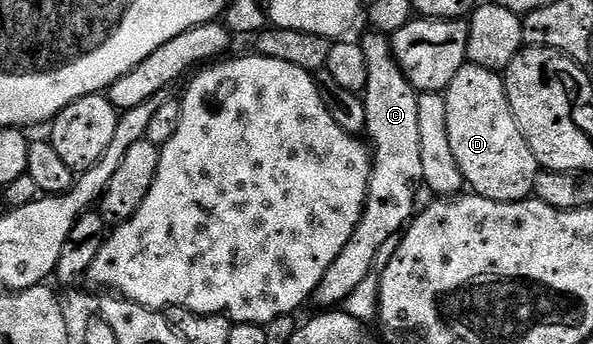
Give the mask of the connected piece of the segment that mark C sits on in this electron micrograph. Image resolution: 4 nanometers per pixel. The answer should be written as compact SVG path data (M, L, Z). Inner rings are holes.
M368 31L362 37L359 37L359 44L363 47L363 55L367 55L367 87L364 91L365 106L367 107L367 127L365 133L371 142L371 156L373 159L373 170L369 176L369 190L365 200L365 210L351 235L347 239L347 247L335 255L335 263L327 267L319 287L315 287L311 298L312 304L321 306L322 310L329 311L334 307L340 306L375 271L375 255L383 248L383 243L387 239L398 236L413 220L418 212L417 196L420 195L425 180L423 179L423 138L419 135L419 94L414 89L413 84L403 75L399 63L395 59L393 43L388 33L378 33Z

